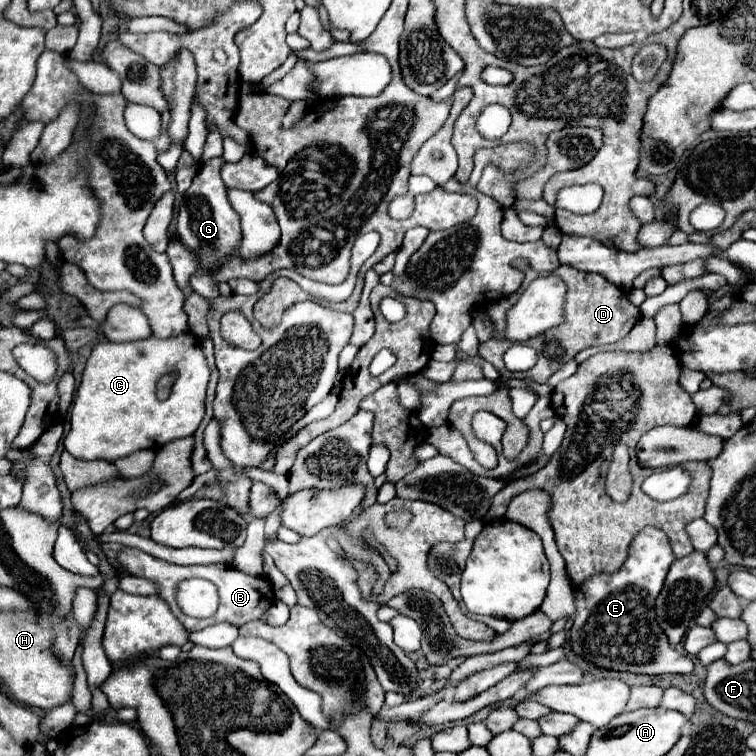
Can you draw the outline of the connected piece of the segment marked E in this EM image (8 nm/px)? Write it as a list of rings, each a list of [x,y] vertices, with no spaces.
[[[645,527],[631,545],[631,555],[623,563],[623,567],[609,575],[597,575],[589,579],[585,585],[575,587],[575,605],[577,613],[573,619],[571,627],[571,649],[591,661],[597,667],[603,669],[615,669],[615,671],[629,671],[629,673],[645,673],[645,675],[663,675],[663,673],[691,673],[693,671],[693,661],[687,655],[677,653],[669,641],[665,639],[665,633],[657,627],[655,621],[655,611],[653,611],[653,601],[657,599],[667,569],[675,561],[669,537],[657,529],[657,527]]]

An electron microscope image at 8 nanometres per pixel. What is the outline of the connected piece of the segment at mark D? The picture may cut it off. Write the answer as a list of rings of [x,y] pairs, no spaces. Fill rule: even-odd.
[[[561,265],[546,277],[549,275],[561,277],[567,285],[565,307],[563,307],[565,321],[563,321],[563,325],[547,329],[539,337],[533,337],[531,347],[535,347],[539,359],[537,359],[535,367],[531,367],[527,371],[527,377],[537,383],[545,383],[563,363],[573,359],[581,349],[591,347],[591,345],[609,345],[609,343],[623,339],[631,331],[633,323],[637,323],[637,319],[641,317],[641,311],[637,307],[633,307],[629,303],[629,299],[625,297],[625,291],[619,289],[617,285],[609,283],[605,277],[601,277],[597,273],[585,273],[585,271],[577,271],[569,265]]]

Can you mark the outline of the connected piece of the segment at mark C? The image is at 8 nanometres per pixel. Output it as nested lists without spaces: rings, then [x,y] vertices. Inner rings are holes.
[[[185,331],[181,335],[159,339],[149,335],[139,341],[129,343],[95,343],[91,357],[83,369],[83,379],[77,389],[73,411],[71,411],[71,431],[67,433],[63,447],[71,455],[89,455],[89,459],[105,459],[113,463],[119,457],[125,457],[139,449],[157,449],[173,439],[189,437],[197,431],[205,415],[205,391],[209,381],[209,365],[201,351],[199,339]],[[163,375],[173,375],[173,387],[165,401],[157,399],[157,383]]]

